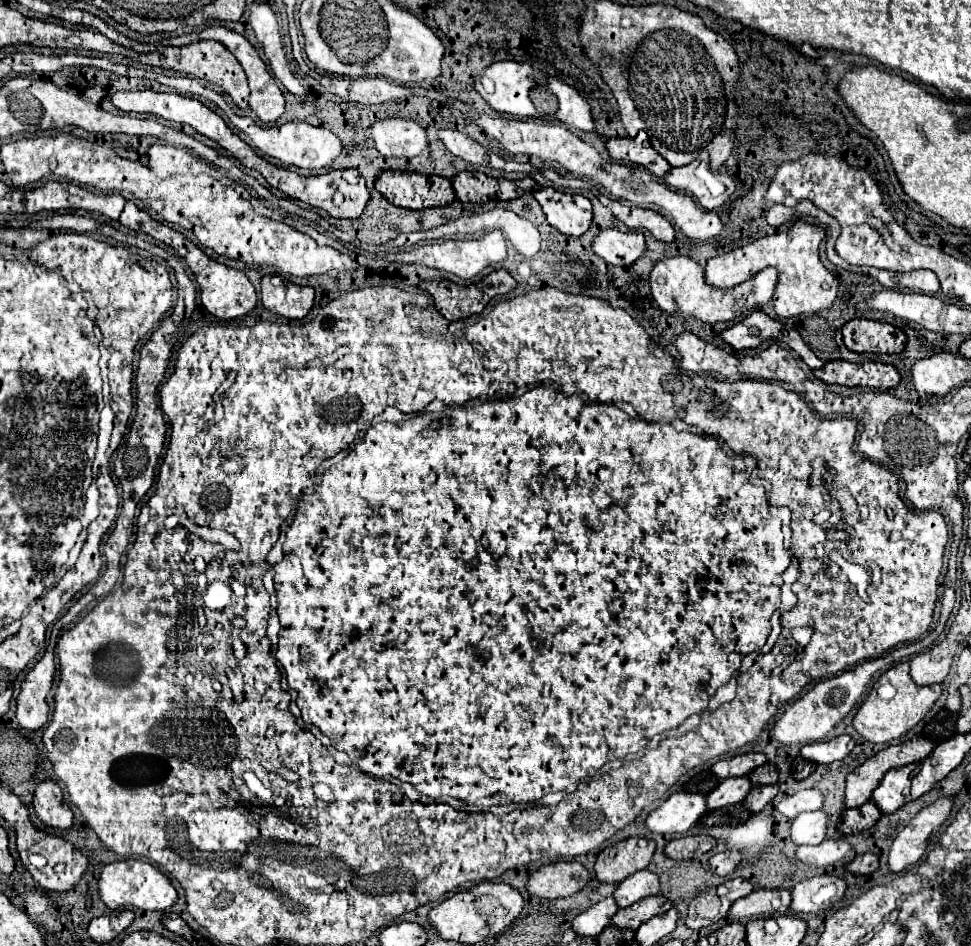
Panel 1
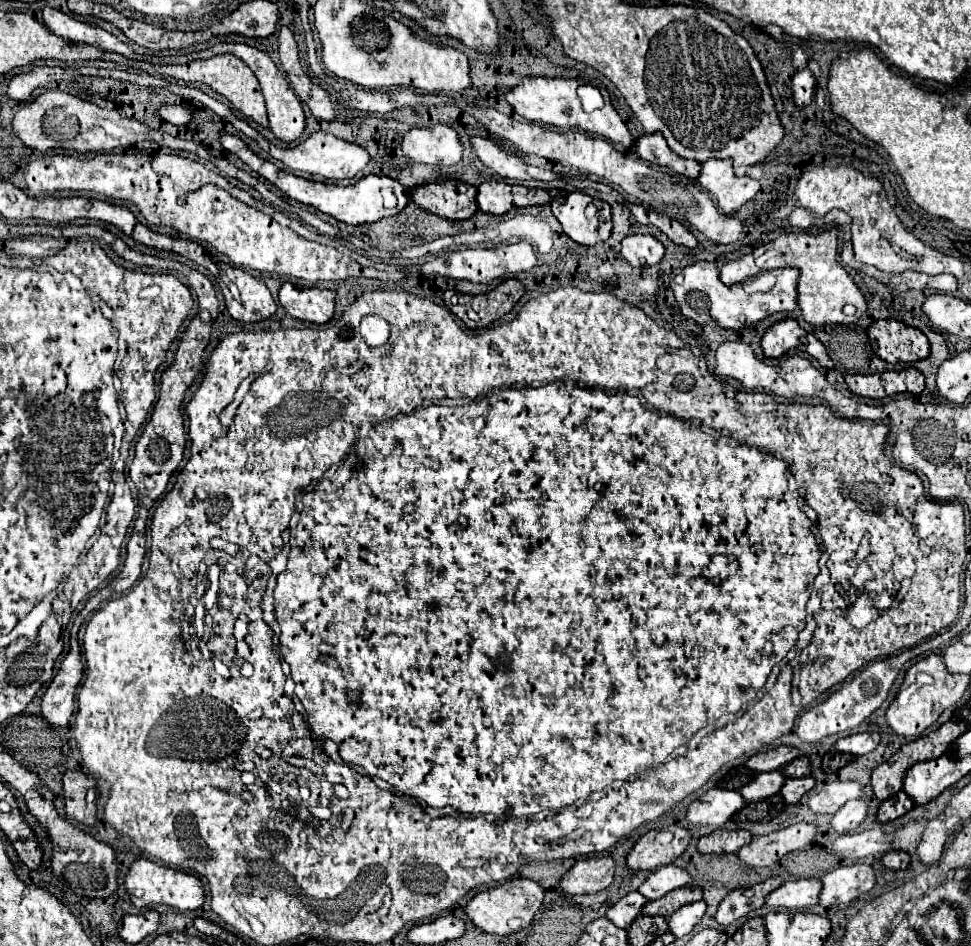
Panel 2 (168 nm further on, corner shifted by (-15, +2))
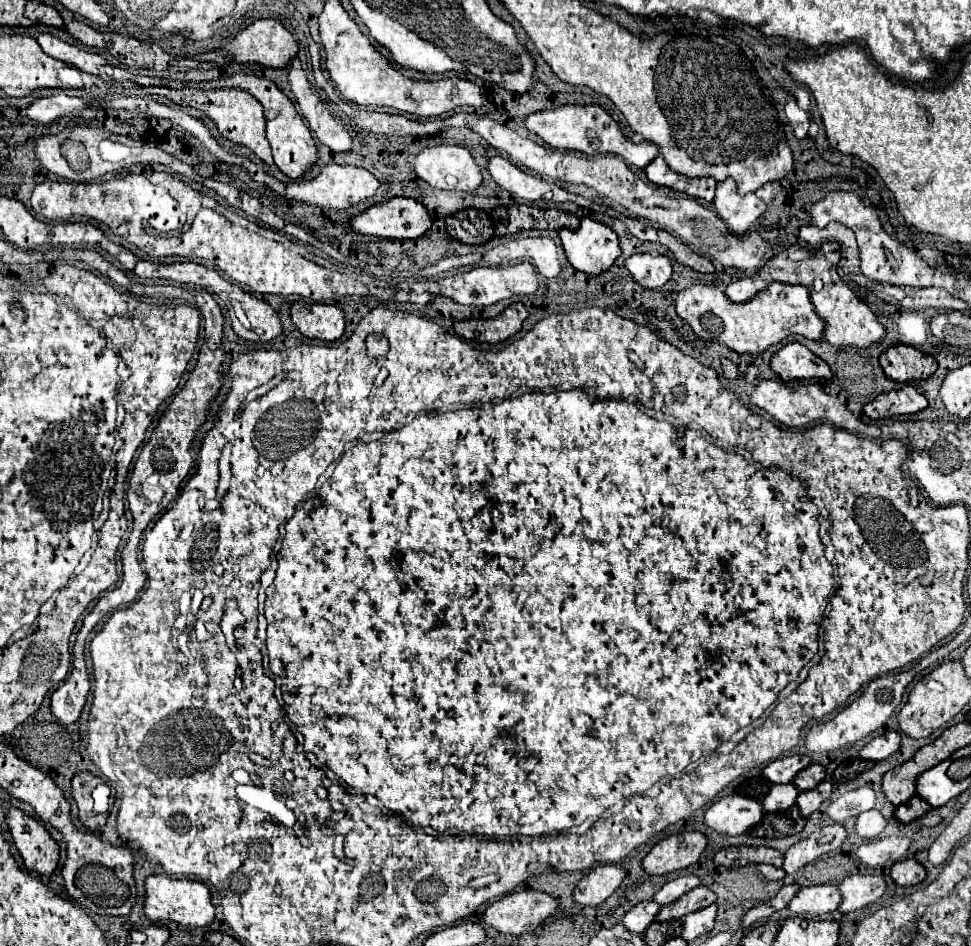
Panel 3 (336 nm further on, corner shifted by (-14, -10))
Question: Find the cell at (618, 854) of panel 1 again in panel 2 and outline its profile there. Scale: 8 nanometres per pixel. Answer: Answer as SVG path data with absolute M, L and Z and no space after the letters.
M673 826L671 832L673 832L673 840L665 846L655 840L657 830L651 830L645 836L641 836L625 858L627 868L631 872L637 872L637 870L653 872L657 868L671 864L677 856L681 856L689 838L691 838L691 832L681 828L681 826Z

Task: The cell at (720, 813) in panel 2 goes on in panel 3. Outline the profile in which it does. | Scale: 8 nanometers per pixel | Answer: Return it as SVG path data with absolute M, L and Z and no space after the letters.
M732 794L714 802L708 808L706 824L710 830L716 830L728 836L738 836L750 830L752 826L756 826L764 814L766 812L758 800Z

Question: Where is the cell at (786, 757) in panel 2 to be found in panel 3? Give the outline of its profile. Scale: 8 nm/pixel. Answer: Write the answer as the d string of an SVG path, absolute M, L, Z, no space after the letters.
M786 756L786 758L774 760L772 764L768 764L762 774L774 784L788 784L796 778L796 774L800 770L804 770L810 764L812 764L810 756L802 756L802 758L800 756Z

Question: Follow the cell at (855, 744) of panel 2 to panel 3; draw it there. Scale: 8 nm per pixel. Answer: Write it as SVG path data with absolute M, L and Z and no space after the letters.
M888 730L886 734L874 738L860 750L860 758L864 760L886 760L900 748L900 734L896 730Z

